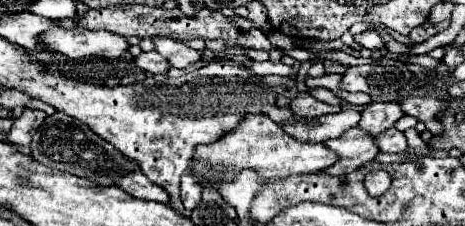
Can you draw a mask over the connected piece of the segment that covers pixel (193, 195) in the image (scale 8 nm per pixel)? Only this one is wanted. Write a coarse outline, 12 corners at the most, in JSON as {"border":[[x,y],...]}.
{"border":[[191,174],[181,176],[181,202],[199,204],[203,186]]}

